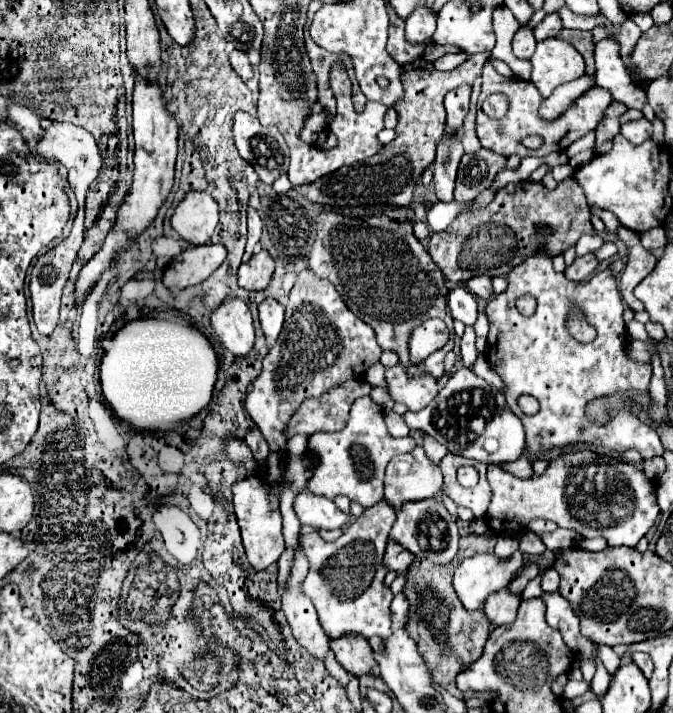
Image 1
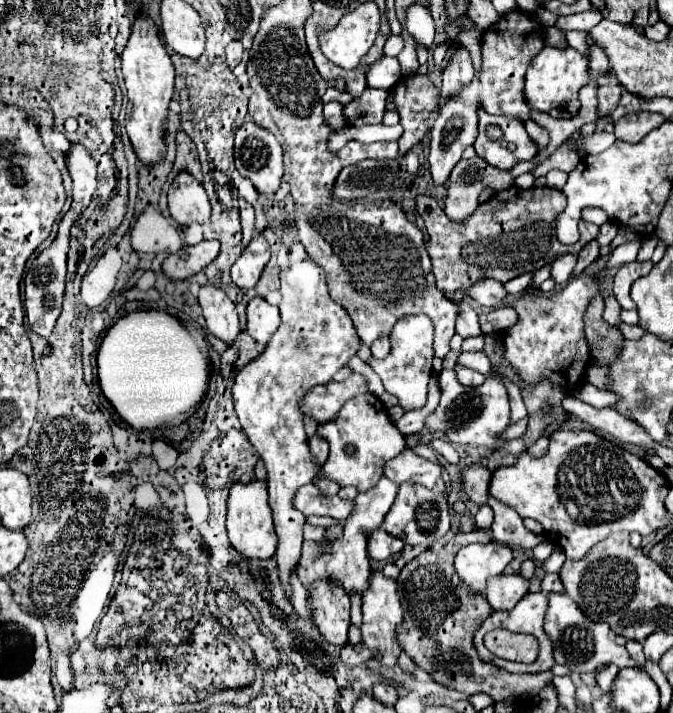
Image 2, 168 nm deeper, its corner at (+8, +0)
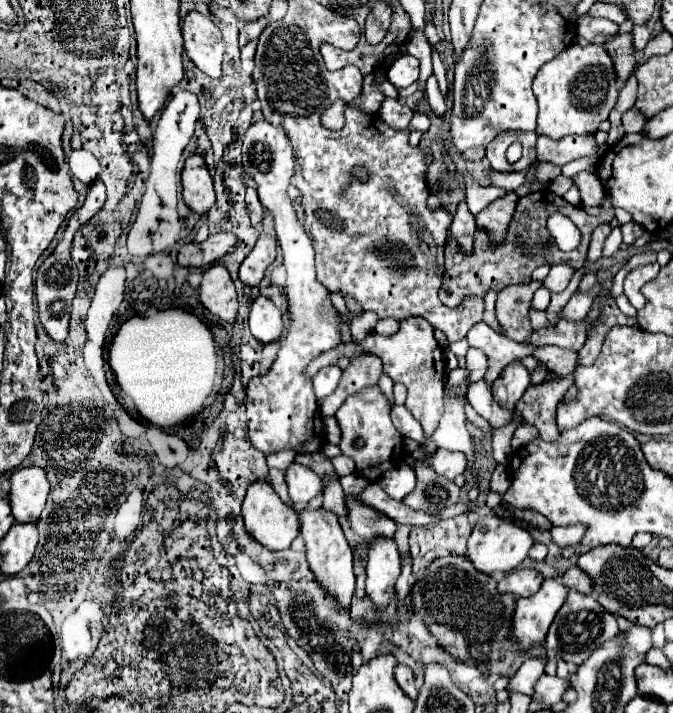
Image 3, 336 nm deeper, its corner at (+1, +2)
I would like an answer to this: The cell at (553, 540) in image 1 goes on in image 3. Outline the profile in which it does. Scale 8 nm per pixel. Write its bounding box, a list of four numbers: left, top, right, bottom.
[491,464,511,494]

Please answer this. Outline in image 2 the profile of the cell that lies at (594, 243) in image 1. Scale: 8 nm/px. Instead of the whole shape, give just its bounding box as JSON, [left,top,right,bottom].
[552,252,578,284]

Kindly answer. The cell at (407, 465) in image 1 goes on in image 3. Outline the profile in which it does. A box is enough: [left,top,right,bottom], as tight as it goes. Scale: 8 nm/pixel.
[433,450,467,480]

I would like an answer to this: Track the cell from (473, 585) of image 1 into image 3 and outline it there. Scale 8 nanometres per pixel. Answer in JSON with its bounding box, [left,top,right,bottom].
[467,516,533,574]

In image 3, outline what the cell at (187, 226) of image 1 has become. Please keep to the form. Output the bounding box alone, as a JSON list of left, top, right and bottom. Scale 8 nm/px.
[181,154,215,214]

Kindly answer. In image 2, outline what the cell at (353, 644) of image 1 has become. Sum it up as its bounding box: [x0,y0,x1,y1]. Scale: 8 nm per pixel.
[308,582,350,648]

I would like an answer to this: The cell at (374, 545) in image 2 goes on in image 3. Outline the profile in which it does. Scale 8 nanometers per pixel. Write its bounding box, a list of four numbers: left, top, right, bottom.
[345,494,395,540]

